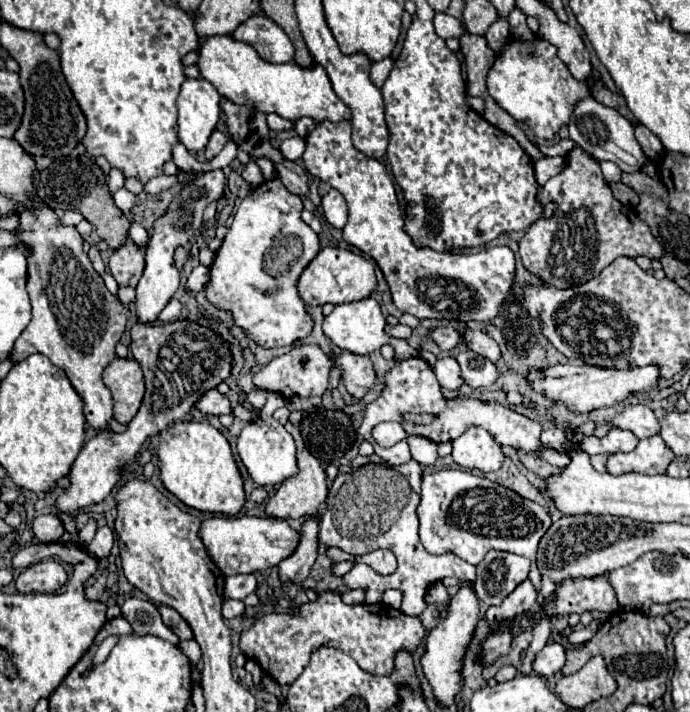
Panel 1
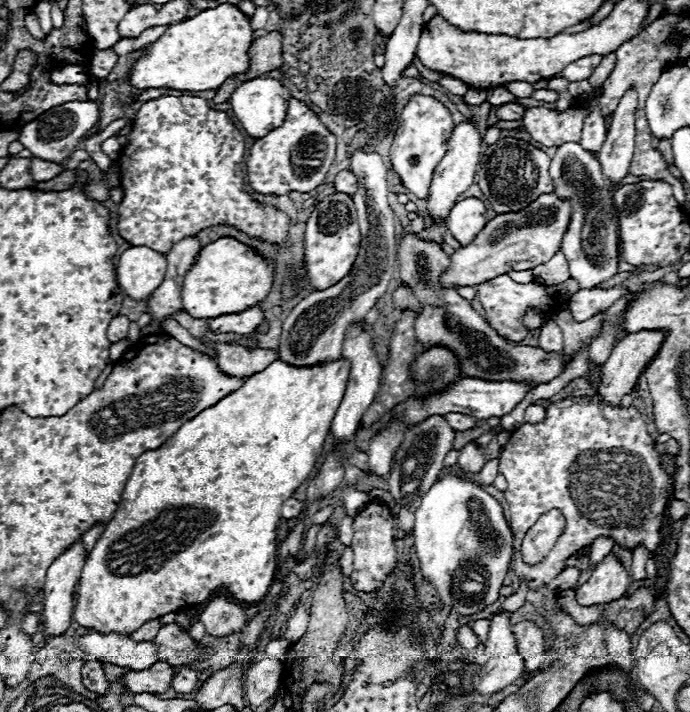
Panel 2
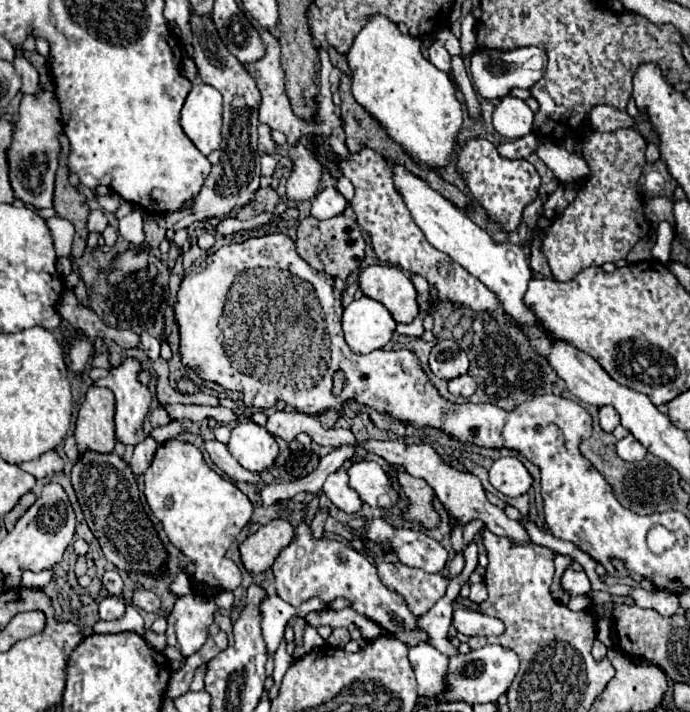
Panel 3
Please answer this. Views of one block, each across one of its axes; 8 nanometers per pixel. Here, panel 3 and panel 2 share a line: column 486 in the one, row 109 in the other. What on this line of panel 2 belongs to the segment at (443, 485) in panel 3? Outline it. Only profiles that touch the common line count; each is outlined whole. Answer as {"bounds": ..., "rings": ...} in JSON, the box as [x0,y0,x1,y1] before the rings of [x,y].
{"bounds":[498,102,528,120],"rings":[[[506,102],[506,104],[502,104],[500,110],[498,110],[498,118],[500,118],[500,120],[522,120],[526,110],[528,110],[528,108],[526,108],[524,104]]]}

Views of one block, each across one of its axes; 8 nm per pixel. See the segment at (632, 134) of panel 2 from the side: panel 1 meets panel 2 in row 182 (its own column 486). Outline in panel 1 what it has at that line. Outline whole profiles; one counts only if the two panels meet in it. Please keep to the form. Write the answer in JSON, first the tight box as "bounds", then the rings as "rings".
{"bounds":[486,580,536,624],"rings":[[[524,580],[516,586],[516,590],[506,596],[502,600],[502,604],[498,606],[490,606],[486,612],[486,620],[488,624],[496,624],[500,620],[512,620],[514,616],[518,616],[518,612],[528,612],[536,606],[536,588],[530,580]]]}

